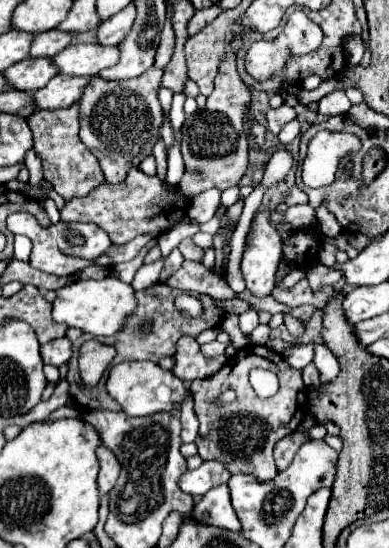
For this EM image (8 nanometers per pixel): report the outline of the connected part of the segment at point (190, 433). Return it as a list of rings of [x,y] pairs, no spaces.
[[[186,399],[182,409],[180,409],[180,419],[182,419],[182,441],[192,443],[198,435],[198,419],[192,409],[192,399]]]

